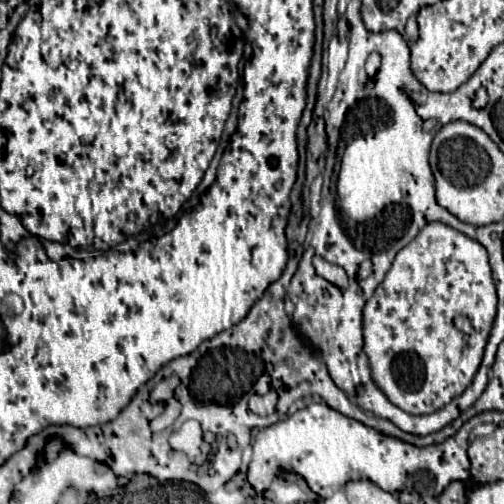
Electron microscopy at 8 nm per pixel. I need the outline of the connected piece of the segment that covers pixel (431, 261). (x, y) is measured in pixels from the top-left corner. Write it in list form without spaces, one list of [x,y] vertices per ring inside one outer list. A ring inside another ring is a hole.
[[[427,223],[419,235],[395,255],[383,283],[379,283],[371,301],[367,301],[363,309],[363,349],[369,357],[375,385],[393,405],[411,415],[427,415],[445,407],[471,385],[481,365],[497,302],[485,247],[445,223]],[[455,315],[469,317],[475,333],[459,333],[453,327]]]

